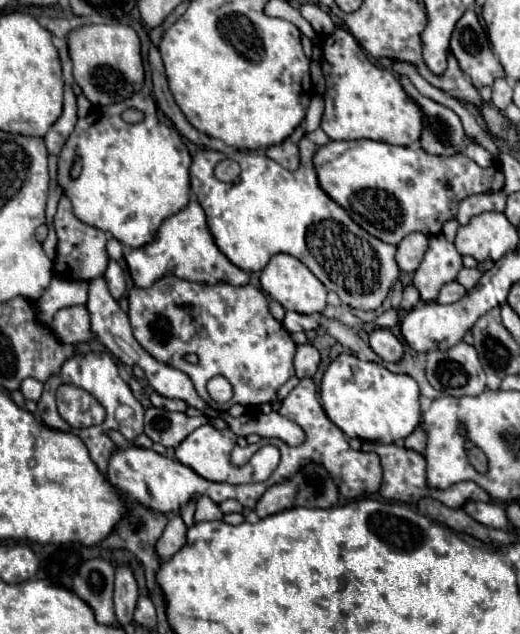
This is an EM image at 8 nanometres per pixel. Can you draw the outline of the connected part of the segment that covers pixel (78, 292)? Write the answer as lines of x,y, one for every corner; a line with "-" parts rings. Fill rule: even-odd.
53,277
49,289
43,297
37,299
37,317
39,321
51,323
55,311
71,305
85,305
87,301
87,281
65,281

